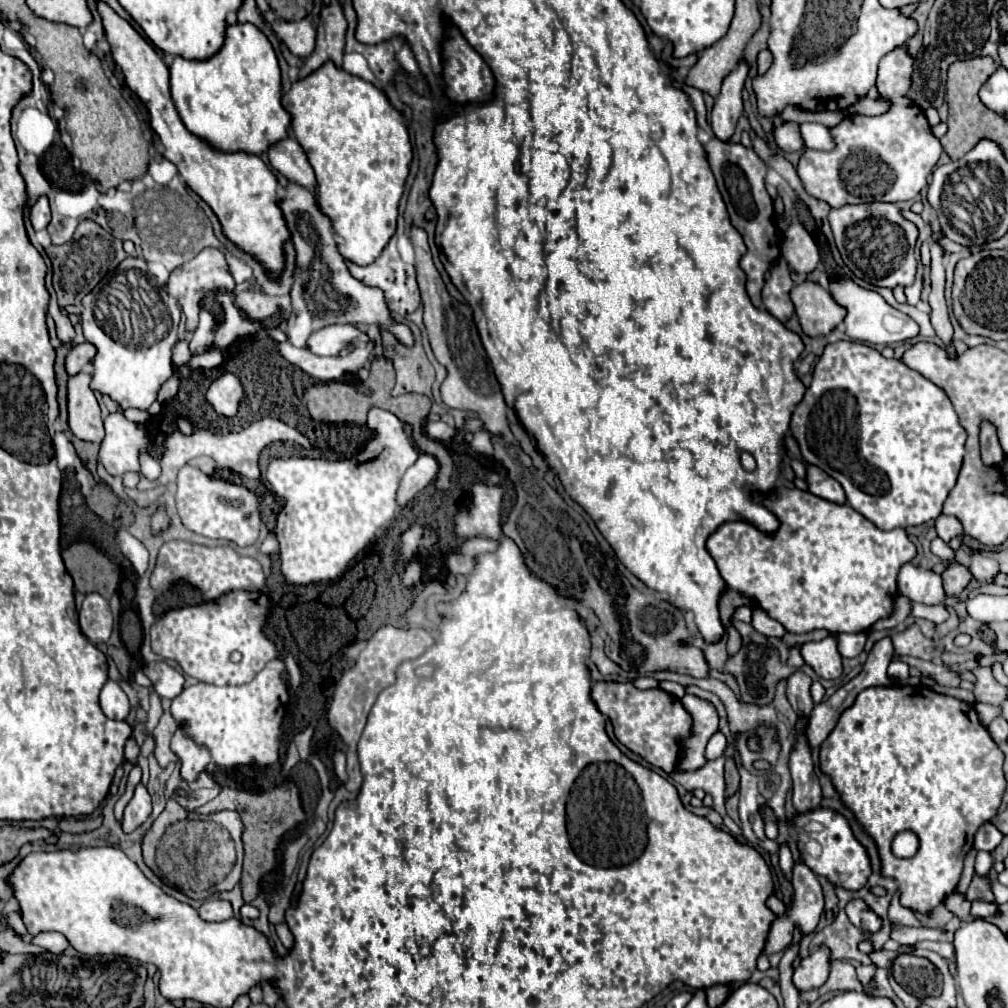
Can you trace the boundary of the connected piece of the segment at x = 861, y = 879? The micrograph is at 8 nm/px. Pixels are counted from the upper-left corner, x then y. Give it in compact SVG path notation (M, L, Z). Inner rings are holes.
M819 806L819 816L817 812L807 812L807 814L797 814L795 820L791 822L791 828L797 832L799 836L799 850L803 854L803 862L817 874L817 876L825 876L833 886L841 886L845 890L861 890L869 876L871 876L871 862L869 862L869 856L867 856L867 850L861 846L861 842L853 836L851 832L851 826L847 822L847 818L831 808L821 808ZM807 828L813 828L813 832L817 832L815 828L823 828L817 832L817 844L821 848L819 856L811 856L805 848L807 840L805 838L811 838L807 834Z

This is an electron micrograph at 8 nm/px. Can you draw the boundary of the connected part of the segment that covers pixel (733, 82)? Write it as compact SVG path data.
M739 64L723 82L721 94L715 98L713 114L711 114L711 128L715 138L729 142L731 136L735 134L737 120L743 112L743 100L741 100L741 90L743 82L747 78L747 64Z

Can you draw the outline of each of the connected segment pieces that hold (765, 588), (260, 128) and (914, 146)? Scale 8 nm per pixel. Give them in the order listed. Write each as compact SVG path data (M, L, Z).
M777 488L769 496L757 496L757 500L781 522L773 536L759 532L747 522L727 522L707 540L707 550L731 590L751 596L771 618L797 634L817 628L829 632L865 632L877 620L891 616L897 596L897 572L901 564L911 562L915 556L915 544L907 538L903 528L879 530L849 504L839 506L797 488Z
M231 24L223 48L207 60L173 58L169 84L175 108L195 136L223 152L261 154L287 136L291 116L281 106L281 72L265 34L253 24Z
M897 48L891 54L887 54L879 64L879 76L877 76L877 88L883 98L891 100L891 110L883 116L871 118L871 116L849 116L839 126L831 128L831 134L835 138L837 148L833 152L821 152L821 150L805 150L797 174L807 190L817 200L827 202L831 208L841 208L845 204L863 204L863 202L905 202L911 198L917 198L917 194L927 186L927 176L935 168L943 148L941 142L931 134L931 128L927 124L925 114L907 98L907 92L911 88L911 74L913 74L913 58L907 54L907 48Z

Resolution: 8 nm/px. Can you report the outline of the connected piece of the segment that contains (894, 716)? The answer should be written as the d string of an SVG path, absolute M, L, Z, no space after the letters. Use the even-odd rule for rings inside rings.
M905 686L905 688L867 688L863 690L855 704L851 708L847 708L835 730L831 732L831 736L823 742L820 746L819 762L821 762L821 770L825 774L831 776L833 780L833 786L837 788L837 792L841 794L841 800L843 804L853 810L855 818L859 820L859 824L863 824L863 828L875 838L877 842L877 848L879 848L879 856L881 856L881 864L883 864L883 876L889 876L889 878L895 878L897 884L899 884L899 890L901 890L901 904L905 908L911 908L915 912L931 912L935 906L939 906L943 902L943 898L947 898L953 888L957 886L959 882L959 876L961 876L961 870L963 870L963 858L965 854L973 848L973 836L977 832L977 828L985 822L989 822L995 814L997 814L997 808L1001 804L1001 798L1003 798L1003 792L1005 792L1005 776L1003 776L1003 752L999 750L999 746L993 742L993 738L989 736L987 728L979 722L977 718L977 712L973 708L973 704L967 704L967 702L961 702L953 696L943 696L943 694L937 694L933 690L929 690L927 686ZM903 830L913 830L917 836L919 836L919 852L913 856L913 858L897 858L893 856L891 852L891 840L897 832L903 832Z

